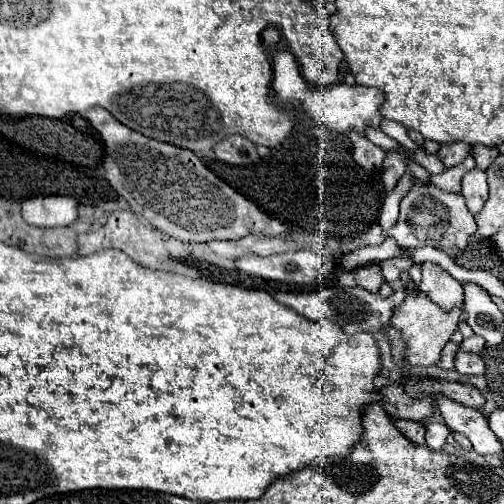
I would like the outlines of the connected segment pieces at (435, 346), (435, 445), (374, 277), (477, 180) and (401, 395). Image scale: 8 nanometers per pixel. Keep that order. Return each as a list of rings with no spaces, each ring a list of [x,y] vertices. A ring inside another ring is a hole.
[[[417,293],[417,295],[409,295],[401,305],[395,307],[389,323],[401,333],[405,341],[407,363],[413,367],[431,367],[439,361],[441,349],[451,339],[451,335],[457,331],[459,321],[461,321],[461,309],[453,309],[445,313],[435,303],[431,303],[429,297],[423,297],[423,293]]]
[[[431,423],[427,427],[427,433],[425,433],[425,445],[433,451],[441,451],[445,441],[447,441],[447,435],[451,431],[447,429],[447,425],[441,425],[441,423]]]
[[[377,263],[373,265],[363,265],[363,267],[357,267],[351,271],[357,285],[363,285],[363,289],[371,291],[371,293],[377,293],[379,291],[379,285],[383,283],[383,277],[381,277],[381,269]]]
[[[471,169],[465,173],[463,177],[463,197],[467,201],[467,207],[473,215],[479,215],[479,211],[483,209],[483,205],[489,199],[487,193],[487,175],[481,169]]]
[[[387,383],[379,389],[381,393],[381,407],[391,419],[413,419],[421,421],[433,415],[433,401],[431,399],[413,399],[407,397],[401,385]]]

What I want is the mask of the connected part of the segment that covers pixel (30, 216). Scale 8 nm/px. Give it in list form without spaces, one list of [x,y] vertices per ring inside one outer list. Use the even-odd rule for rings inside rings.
[[[47,195],[23,201],[23,219],[35,227],[67,227],[79,217],[79,203],[73,197]]]

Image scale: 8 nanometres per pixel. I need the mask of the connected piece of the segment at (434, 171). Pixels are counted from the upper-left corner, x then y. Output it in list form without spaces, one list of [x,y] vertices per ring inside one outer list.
[[[423,147],[417,151],[417,153],[413,153],[413,159],[419,163],[419,165],[423,165],[431,175],[439,175],[439,173],[443,173],[447,167],[437,159],[437,155],[425,155],[425,151],[423,151]]]

